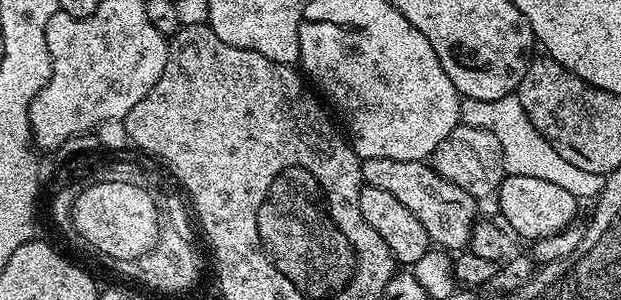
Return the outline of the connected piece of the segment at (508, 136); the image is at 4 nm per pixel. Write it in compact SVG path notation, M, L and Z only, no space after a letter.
M518 94L506 95L497 101L477 101L463 99L459 104L460 120L468 127L485 129L501 141L503 150L503 169L507 175L532 175L541 177L541 181L553 181L553 185L561 185L561 189L569 189L576 200L594 200L603 189L604 176L597 173L585 173L585 169L577 169L577 165L569 165L545 137L529 121L525 109L521 107Z

